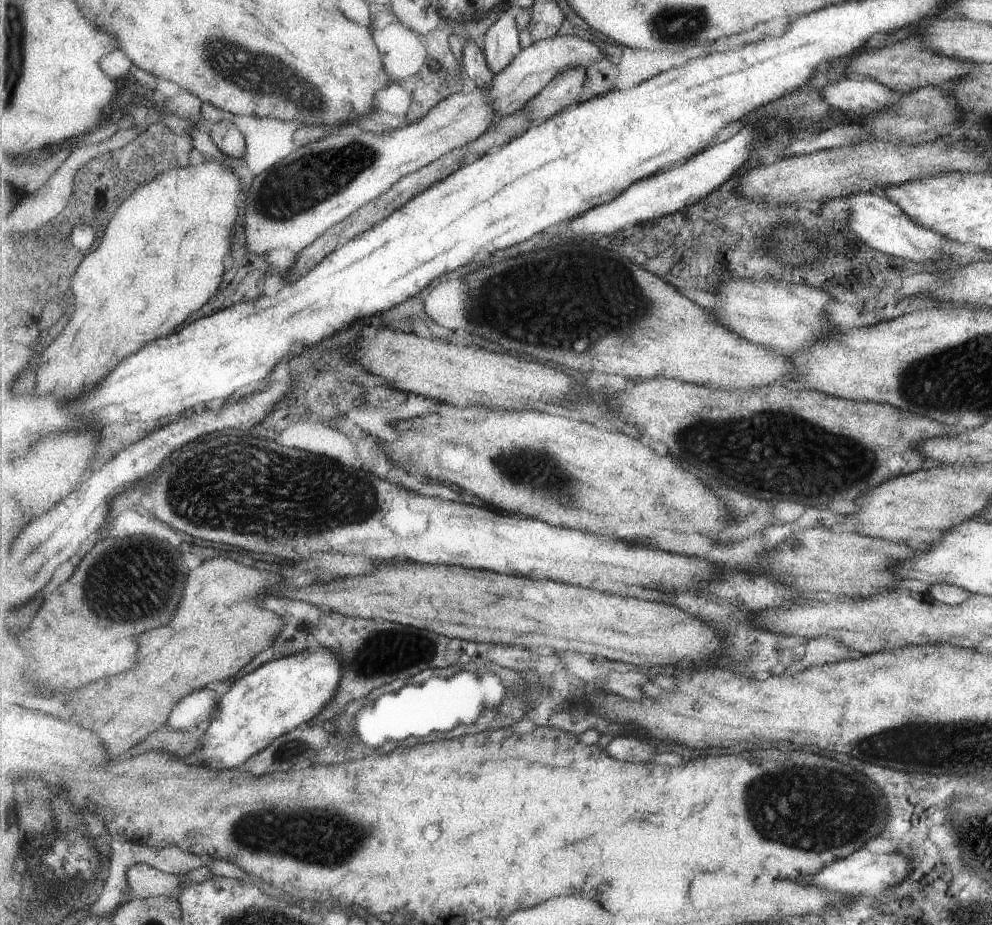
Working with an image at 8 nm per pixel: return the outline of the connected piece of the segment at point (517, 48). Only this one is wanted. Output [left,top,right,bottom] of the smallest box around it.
[483,6,522,74]

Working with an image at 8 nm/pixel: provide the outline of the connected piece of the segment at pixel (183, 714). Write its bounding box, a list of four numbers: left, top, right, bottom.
[167,687,219,731]

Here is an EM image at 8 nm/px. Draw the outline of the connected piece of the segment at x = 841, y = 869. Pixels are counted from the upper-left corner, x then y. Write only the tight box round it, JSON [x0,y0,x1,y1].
[797,849,911,897]

